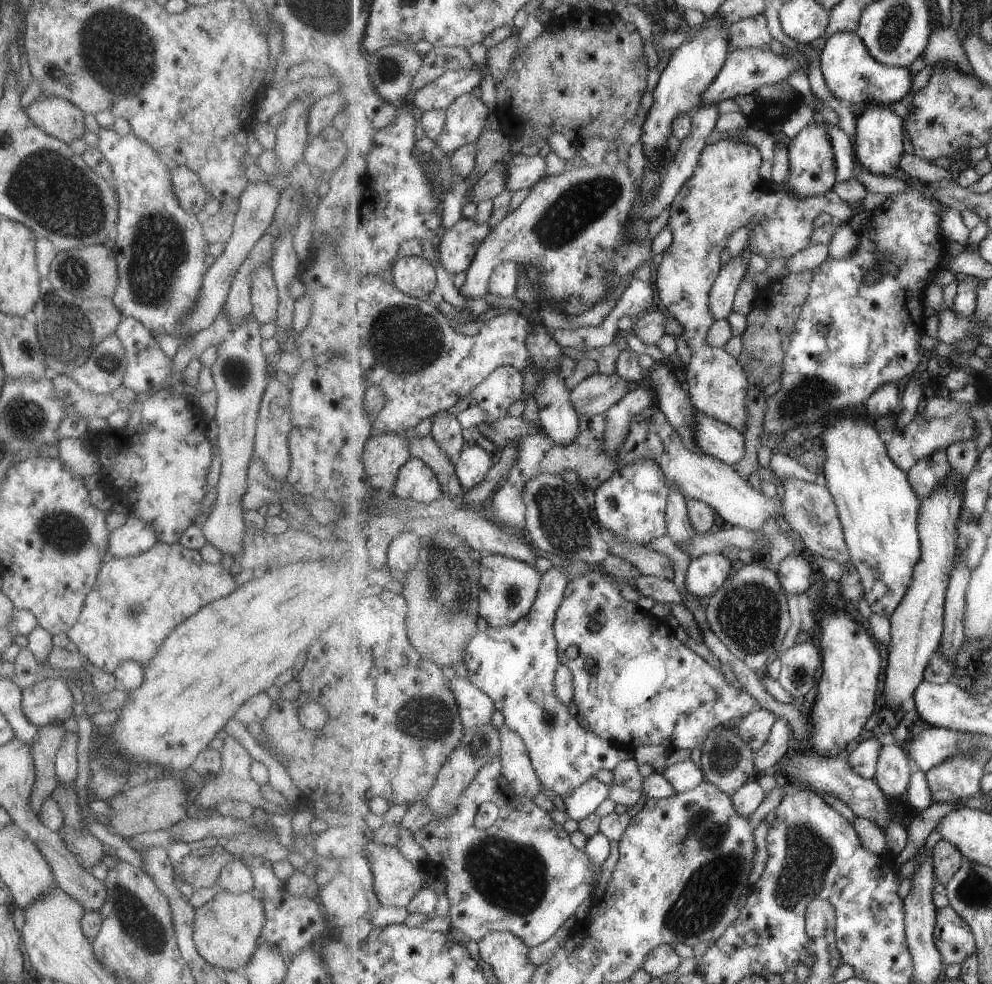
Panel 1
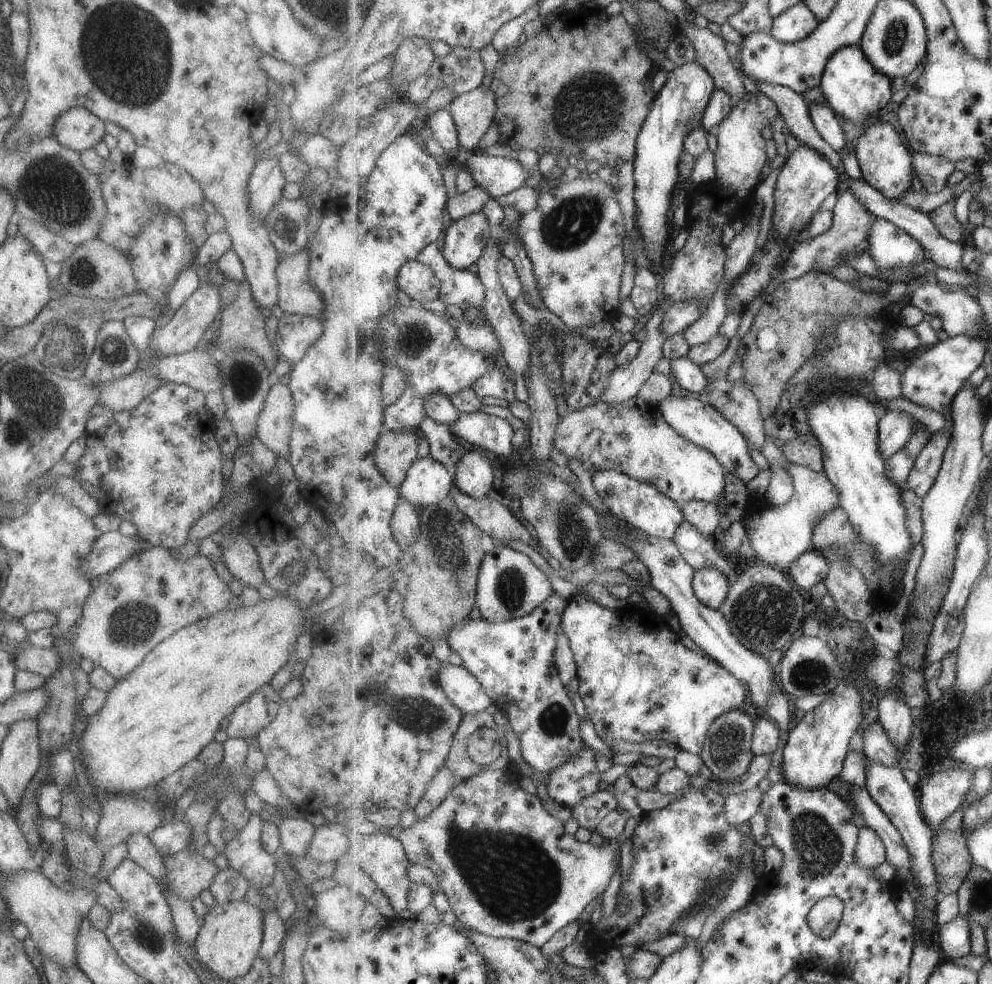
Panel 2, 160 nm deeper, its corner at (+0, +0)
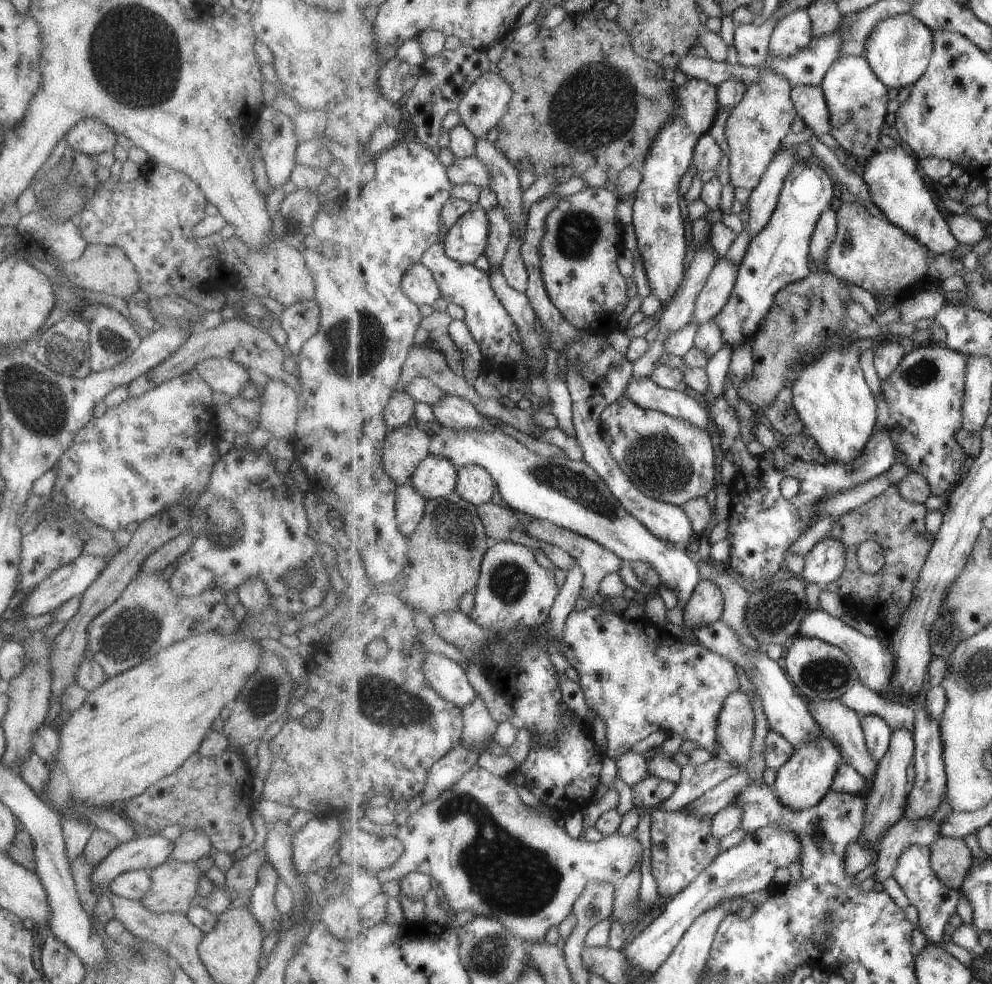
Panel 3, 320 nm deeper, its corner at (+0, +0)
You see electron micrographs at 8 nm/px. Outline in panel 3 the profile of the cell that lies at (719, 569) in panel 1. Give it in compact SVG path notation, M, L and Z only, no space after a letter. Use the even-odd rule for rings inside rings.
M702 579L687 606L683 607L682 625L689 631L693 626L717 622L724 614L725 606L725 596L721 586L711 580Z

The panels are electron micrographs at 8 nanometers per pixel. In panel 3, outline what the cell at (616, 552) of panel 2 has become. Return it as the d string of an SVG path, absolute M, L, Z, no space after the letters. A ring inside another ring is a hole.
M529 520L529 522L525 522L525 528L527 528L527 532L529 532L533 538L559 546L559 548L565 550L581 564L584 571L583 590L581 592L583 599L593 600L593 598L597 596L597 593L600 593L601 582L609 574L620 572L621 566L623 566L623 558L620 558L615 552L609 551L603 544L599 544L599 542L595 542L595 540L591 540L591 538L587 536L582 536L571 530L556 526L556 524L548 522L547 520Z

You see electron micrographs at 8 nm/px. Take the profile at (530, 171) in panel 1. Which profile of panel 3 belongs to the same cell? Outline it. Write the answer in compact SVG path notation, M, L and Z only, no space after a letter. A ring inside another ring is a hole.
M476 155L455 159L453 166L448 167L448 174L451 182L455 185L470 183L481 188L487 188L493 182L491 170Z

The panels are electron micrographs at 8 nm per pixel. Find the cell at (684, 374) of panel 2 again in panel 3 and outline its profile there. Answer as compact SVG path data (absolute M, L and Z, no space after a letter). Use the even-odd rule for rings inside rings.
M725 396L717 398L715 404L707 404L713 419L719 426L719 431L722 441L720 446L723 449L725 458L730 460L736 468L736 477L731 486L731 498L733 498L732 512L729 520L729 542L733 546L733 552L729 556L726 567L734 571L737 576L744 580L745 583L753 580L771 581L771 578L783 568L783 560L785 560L785 552L789 547L801 538L815 522L817 522L817 502L821 502L821 498L825 496L833 496L837 492L845 492L845 490L852 490L855 486L860 486L863 482L869 482L881 474L885 474L891 466L897 463L897 442L893 440L893 436L889 434L889 430L876 430L873 434L869 444L865 446L865 450L857 462L853 462L853 466L843 466L839 462L827 461L825 464L815 462L805 462L802 459L794 459L793 457L786 457L786 465L783 470L777 470L777 466L772 464L771 460L762 455L753 456L747 450L748 442L741 438L741 426L737 420L737 413L735 408L729 404L729 400ZM791 477L799 482L800 489L793 498L785 498L781 494L781 482L783 478Z

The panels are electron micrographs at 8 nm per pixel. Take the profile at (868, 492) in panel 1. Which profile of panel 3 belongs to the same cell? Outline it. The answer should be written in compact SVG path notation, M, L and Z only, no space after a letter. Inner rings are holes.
M853 337L847 348L826 351L819 359L803 367L793 386L793 403L806 432L817 440L828 461L853 466L876 434L880 403L867 383L861 356L863 352L875 349L877 344L876 339Z

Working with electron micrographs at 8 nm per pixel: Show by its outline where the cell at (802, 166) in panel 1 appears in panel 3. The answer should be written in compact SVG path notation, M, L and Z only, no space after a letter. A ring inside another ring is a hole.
M797 162L789 177L783 182L783 191L777 209L767 228L752 238L748 251L739 264L737 284L731 292L729 302L717 316L717 324L723 330L723 341L737 350L745 342L753 343L753 338L768 318L776 294L789 284L801 281L813 272L810 263L810 245L821 216L836 205L835 181L815 164Z

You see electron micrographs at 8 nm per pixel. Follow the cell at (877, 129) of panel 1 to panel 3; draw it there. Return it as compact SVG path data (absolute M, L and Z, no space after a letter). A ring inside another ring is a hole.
M903 146L880 148L860 167L863 179L869 184L873 194L873 203L883 212L892 224L903 229L908 235L927 246L937 255L952 253L959 242L950 224L937 208L935 198L931 196L921 172L916 170L917 159L911 158Z

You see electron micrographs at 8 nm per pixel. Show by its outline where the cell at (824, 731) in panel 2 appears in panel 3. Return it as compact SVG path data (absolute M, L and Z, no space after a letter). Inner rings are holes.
M823 732L821 736L794 747L795 754L789 758L789 762L785 762L779 768L772 786L775 788L776 796L781 798L785 806L791 806L793 810L806 810L817 806L832 790L837 772L843 765L844 755L841 754L840 747Z

